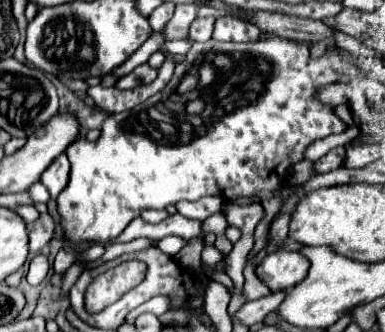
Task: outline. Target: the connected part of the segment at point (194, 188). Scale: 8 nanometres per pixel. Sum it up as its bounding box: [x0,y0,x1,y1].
[57,37,367,247]

